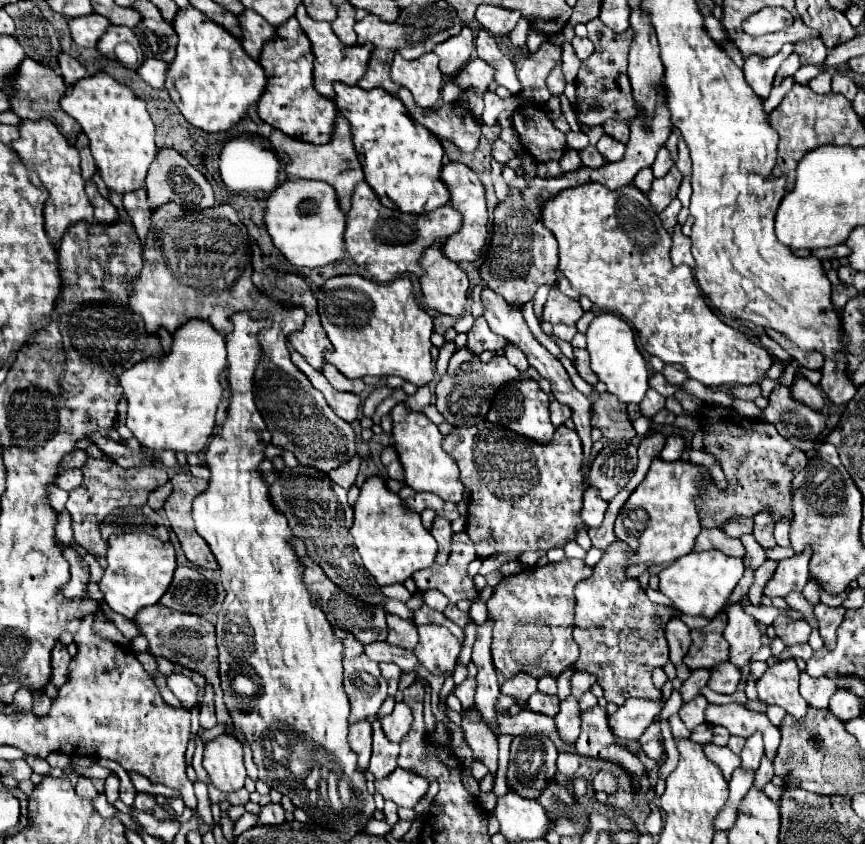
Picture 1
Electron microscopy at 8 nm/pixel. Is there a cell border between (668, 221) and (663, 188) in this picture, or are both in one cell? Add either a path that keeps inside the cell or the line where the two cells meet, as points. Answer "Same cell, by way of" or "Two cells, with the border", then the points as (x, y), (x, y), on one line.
Two cells, with the border (659, 213), (662, 212), (662, 210), (665, 210), (672, 203), (672, 200), (675, 200), (677, 198)

